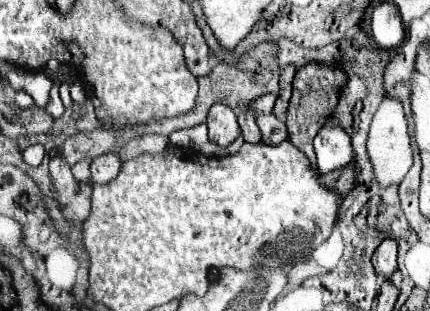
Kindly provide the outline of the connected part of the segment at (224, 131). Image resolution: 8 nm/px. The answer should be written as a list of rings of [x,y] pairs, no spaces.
[[[214,104],[208,112],[208,136],[212,142],[220,144],[220,146],[228,146],[230,142],[234,142],[240,134],[240,126],[236,120],[236,114],[230,106],[226,104]]]

